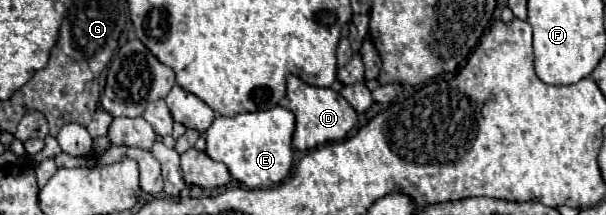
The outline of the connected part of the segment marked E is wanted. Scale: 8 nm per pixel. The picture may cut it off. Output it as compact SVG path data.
M275 106L271 110L247 112L235 118L217 116L205 132L207 154L213 160L227 164L231 176L249 188L269 188L283 182L293 166L293 132L295 116L291 110Z

